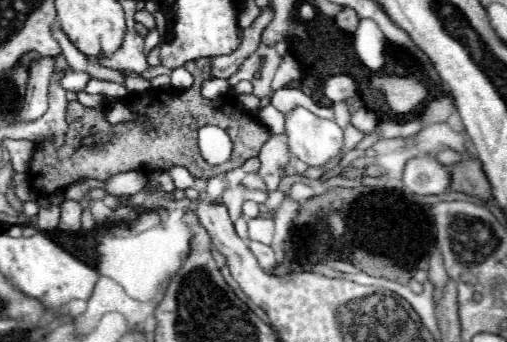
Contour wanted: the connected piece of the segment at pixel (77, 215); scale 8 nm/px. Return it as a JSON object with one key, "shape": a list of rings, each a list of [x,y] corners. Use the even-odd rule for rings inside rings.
{"shape":[[[65,200],[61,204],[61,224],[65,224],[67,230],[77,232],[81,228],[81,212],[83,212],[83,206],[79,202]]]}

